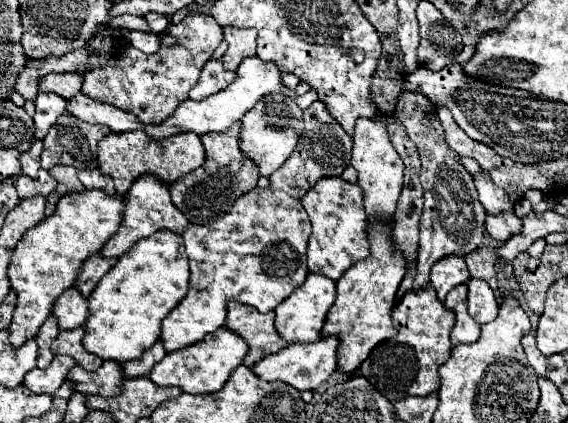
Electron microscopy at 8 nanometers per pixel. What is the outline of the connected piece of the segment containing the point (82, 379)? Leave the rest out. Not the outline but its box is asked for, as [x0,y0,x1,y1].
[67,360,125,396]

